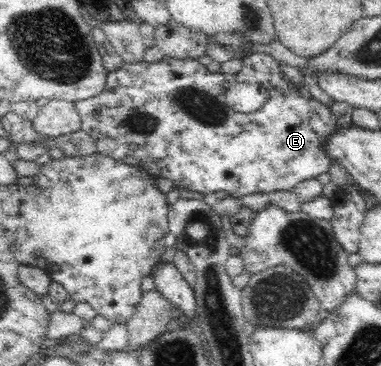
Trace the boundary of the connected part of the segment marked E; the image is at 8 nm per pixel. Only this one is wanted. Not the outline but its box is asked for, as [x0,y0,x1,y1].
[75,52,338,198]

